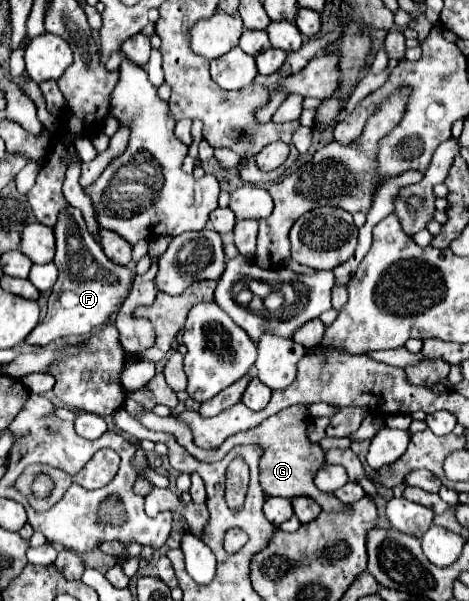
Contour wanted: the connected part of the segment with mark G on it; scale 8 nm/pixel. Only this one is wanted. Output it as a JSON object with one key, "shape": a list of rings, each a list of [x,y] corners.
{"shape":[[[292,405],[288,409],[282,409],[280,413],[268,417],[266,421],[260,423],[260,427],[256,429],[248,429],[244,433],[236,433],[232,437],[228,437],[220,447],[212,449],[212,451],[206,451],[198,445],[194,445],[194,439],[192,439],[192,433],[190,429],[172,419],[172,417],[158,417],[154,413],[148,413],[148,411],[142,411],[138,413],[138,421],[146,427],[146,429],[152,429],[152,431],[164,431],[164,433],[172,433],[178,443],[198,461],[204,461],[204,463],[218,463],[224,459],[224,455],[238,443],[260,443],[262,449],[264,449],[264,455],[262,455],[262,489],[266,495],[274,495],[274,497],[286,497],[286,499],[292,499],[292,497],[298,497],[298,495],[306,495],[306,497],[312,497],[324,511],[344,511],[346,505],[342,505],[342,501],[336,501],[334,495],[326,495],[322,493],[316,485],[314,485],[314,475],[316,471],[324,465],[324,451],[318,443],[312,443],[308,439],[308,423],[310,423],[310,411],[308,411],[310,405]]]}

